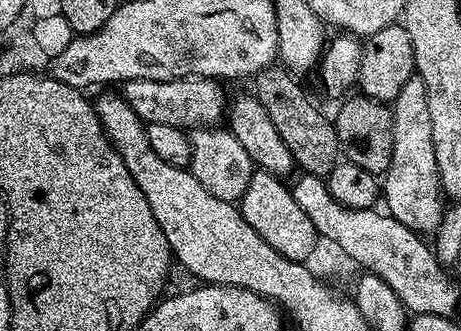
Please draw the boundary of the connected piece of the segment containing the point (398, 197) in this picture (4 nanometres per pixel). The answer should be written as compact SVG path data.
M415 75L408 79L408 83L404 83L400 95L396 95L396 99L392 103L392 112L394 114L392 119L392 139L394 140L392 143L392 163L384 174L384 180L380 185L380 193L384 198L384 209L391 217L404 223L404 227L423 235L430 235L434 233L441 222L444 212L444 204L442 205L444 194L436 167L436 147L432 143L432 115L428 111L428 91L424 87L422 77Z

